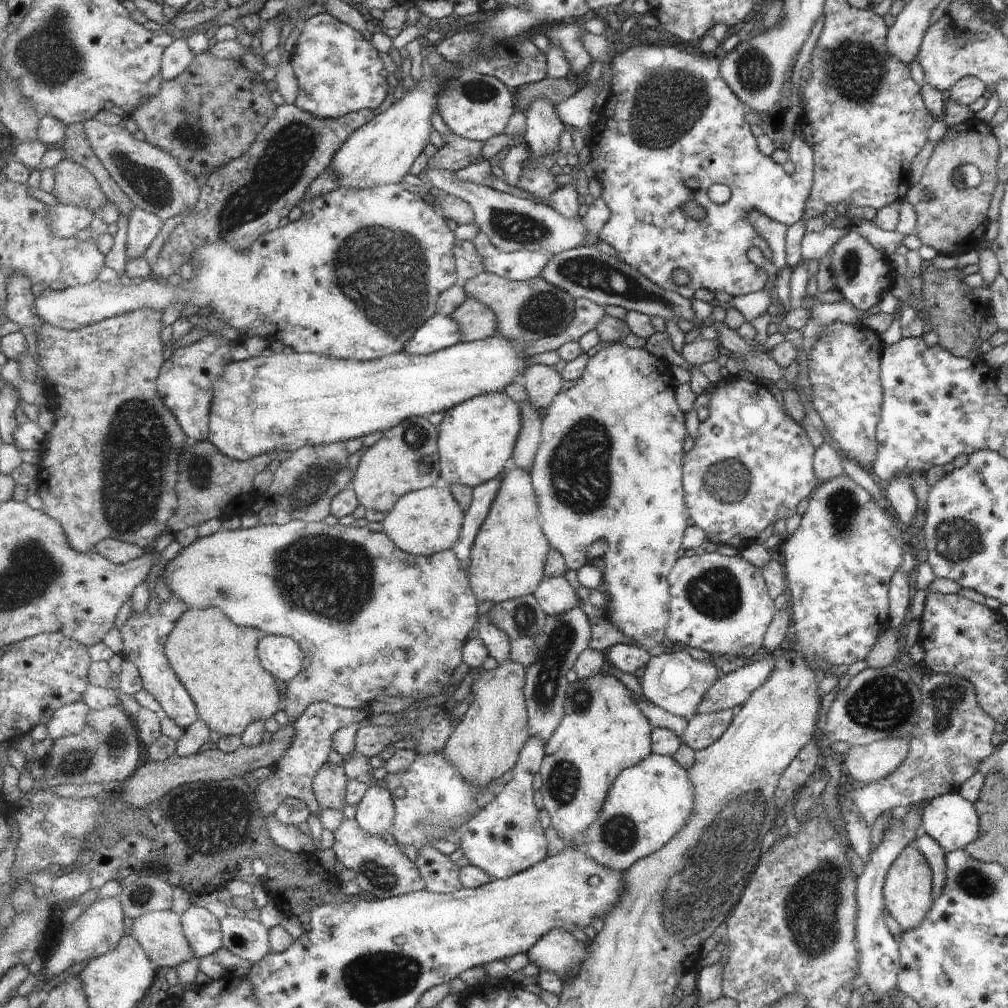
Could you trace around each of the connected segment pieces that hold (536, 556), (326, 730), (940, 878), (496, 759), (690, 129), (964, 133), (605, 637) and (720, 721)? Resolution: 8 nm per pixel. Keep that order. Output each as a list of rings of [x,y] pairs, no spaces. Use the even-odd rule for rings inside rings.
[[[510,465],[504,474],[502,487],[492,504],[490,514],[485,519],[468,564],[470,585],[479,602],[500,603],[518,599],[523,595],[533,595],[544,580],[547,557],[550,555],[551,540],[543,532],[543,502],[539,508],[538,496],[532,481],[531,472]]]
[[[327,701],[311,704],[301,715],[301,718],[295,721],[295,740],[285,758],[277,764],[278,769],[275,774],[269,780],[259,784],[256,797],[263,812],[275,813],[279,805],[287,800],[287,797],[297,797],[304,800],[309,805],[310,812],[319,812],[321,806],[314,791],[314,778],[329,760],[329,752],[333,750],[333,742],[331,742],[333,734],[343,726],[349,726],[349,724],[369,718],[369,715],[366,709],[338,707]]]
[[[921,832],[914,838],[913,846],[923,855],[932,874],[932,902],[942,891],[945,876],[944,854],[946,853],[929,835]]]
[[[505,661],[493,670],[482,670],[471,686],[471,704],[442,750],[471,785],[489,789],[519,762],[521,751],[530,739],[525,694],[527,671],[519,662]]]
[[[657,44],[616,51],[610,64],[616,75],[612,76],[609,97],[593,124],[591,145],[586,151],[595,178],[603,185],[603,200],[612,210],[612,217],[599,232],[599,240],[612,246],[625,263],[644,274],[649,281],[688,299],[697,288],[713,293],[727,292],[732,297],[761,291],[767,275],[747,259],[745,252],[757,248],[769,262],[772,252],[749,222],[748,212],[759,211],[787,228],[799,222],[812,185],[811,148],[796,135],[784,147],[794,166],[792,174],[785,173],[781,165],[763,155],[753,142],[749,123],[743,118],[746,106],[731,94],[730,87],[717,72],[717,60],[711,58],[711,54],[705,58],[705,54],[689,54],[675,46]],[[687,178],[696,178],[699,188],[689,190],[685,184]],[[711,184],[725,184],[729,188],[730,196],[725,203],[716,204],[707,197],[707,188]],[[689,200],[705,210],[703,219],[685,216],[683,206]],[[677,268],[689,274],[691,280],[687,286],[676,286],[673,282],[673,270]]]
[[[973,117],[946,127],[945,134],[933,149],[920,180],[907,189],[903,198],[915,211],[914,235],[922,245],[933,248],[937,255],[947,256],[959,256],[969,250],[975,250],[984,238],[987,224],[985,213],[998,180],[995,172],[997,157],[997,141],[991,127],[982,120]],[[965,163],[973,164],[980,172],[980,183],[975,188],[954,186],[951,182],[951,171]],[[923,189],[931,191],[931,200],[921,200]]]
[[[588,600],[581,601],[579,608],[583,609],[589,617],[592,624],[592,639],[590,648],[604,652],[607,656],[608,650],[619,643],[627,643],[628,645],[637,645],[636,640],[626,635],[621,629],[617,628],[610,620],[607,610],[597,608]]]
[[[731,711],[691,716],[686,730],[688,746],[694,751],[711,746],[727,730],[732,716]]]

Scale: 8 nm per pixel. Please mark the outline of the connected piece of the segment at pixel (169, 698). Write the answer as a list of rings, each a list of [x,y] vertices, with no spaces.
[[[171,592],[171,598],[166,603],[159,603],[154,614],[141,613],[131,615],[120,629],[124,648],[119,659],[134,662],[141,673],[143,686],[163,708],[162,716],[173,719],[181,728],[189,728],[200,719],[197,705],[191,693],[179,678],[179,675],[170,665],[166,655],[166,644],[169,635],[174,631],[175,625],[189,610],[188,604]]]

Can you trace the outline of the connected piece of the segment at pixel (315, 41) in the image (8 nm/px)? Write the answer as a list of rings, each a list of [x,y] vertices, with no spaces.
[[[319,13],[308,19],[303,26],[301,36],[290,56],[296,74],[299,92],[295,104],[305,112],[321,118],[339,118],[363,109],[375,110],[387,100],[389,94],[389,72],[379,58],[379,51],[366,39],[361,31],[334,18],[332,14]]]

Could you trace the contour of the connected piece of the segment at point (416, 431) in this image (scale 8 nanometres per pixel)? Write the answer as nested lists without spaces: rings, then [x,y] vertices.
[[[411,417],[382,434],[361,456],[353,482],[360,504],[383,514],[403,496],[413,491],[442,484],[442,466],[438,449],[439,428],[428,417]]]

